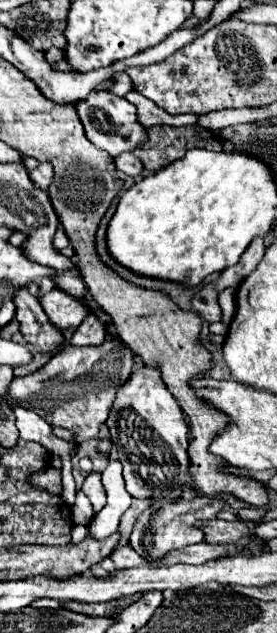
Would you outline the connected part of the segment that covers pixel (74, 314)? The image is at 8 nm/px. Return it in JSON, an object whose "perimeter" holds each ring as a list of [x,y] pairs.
{"perimeter":[[[53,289],[53,291],[45,293],[39,301],[41,301],[49,321],[61,331],[65,331],[69,327],[77,327],[89,315],[89,309],[91,309],[83,299],[79,299],[71,293],[65,293],[63,289]]]}

